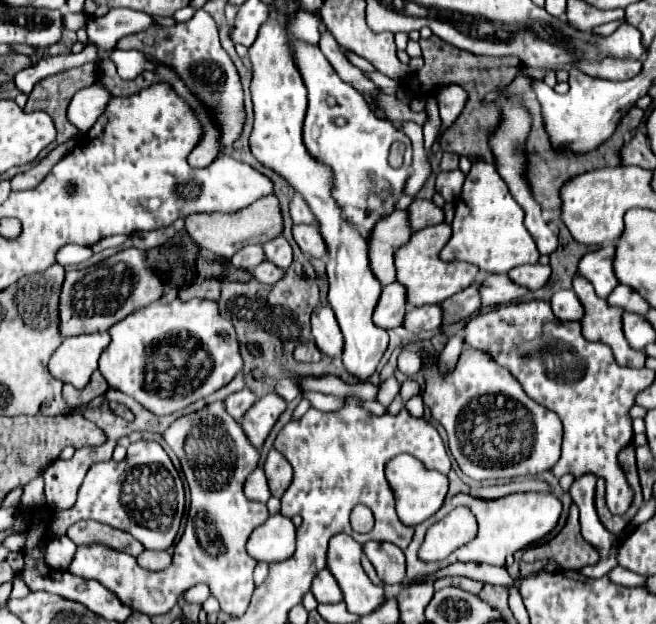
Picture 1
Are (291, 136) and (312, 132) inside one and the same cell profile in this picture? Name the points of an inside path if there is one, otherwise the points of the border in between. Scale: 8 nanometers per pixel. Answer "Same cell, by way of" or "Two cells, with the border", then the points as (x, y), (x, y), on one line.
Two cells, with the border (308, 93), (308, 108), (302, 131), (303, 144), (305, 144), (310, 157), (316, 158), (319, 162), (322, 162), (322, 165), (327, 165), (330, 168)

